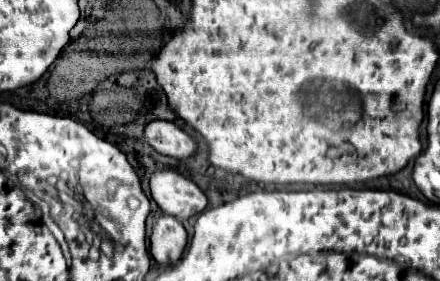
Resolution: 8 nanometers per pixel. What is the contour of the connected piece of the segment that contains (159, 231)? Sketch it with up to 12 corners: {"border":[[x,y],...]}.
{"border":[[170,215],[156,219],[150,253],[156,263],[176,263],[188,235]]}

